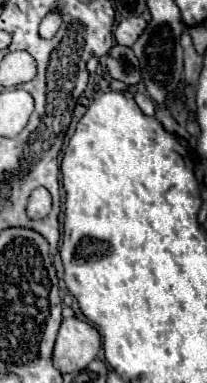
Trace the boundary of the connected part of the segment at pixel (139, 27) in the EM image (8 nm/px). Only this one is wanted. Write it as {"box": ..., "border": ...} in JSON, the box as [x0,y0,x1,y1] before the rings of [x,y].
{"box":[115,17,145,47],"border":[[[129,17],[129,19],[123,19],[117,29],[115,29],[115,39],[119,45],[127,45],[131,47],[137,39],[139,39],[139,33],[143,33],[145,29],[145,21],[141,17]]]}

